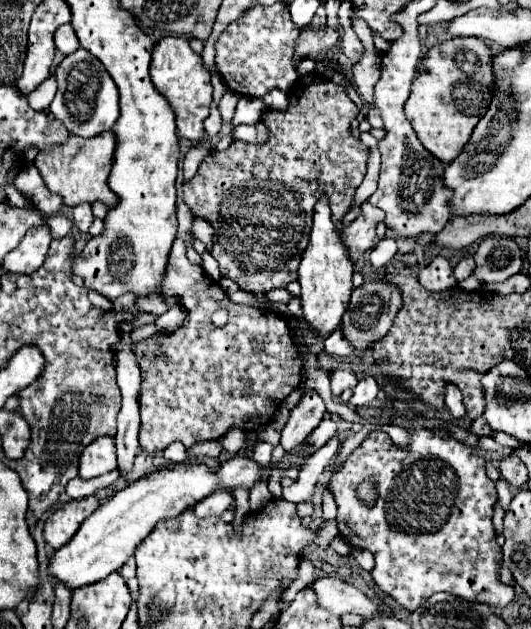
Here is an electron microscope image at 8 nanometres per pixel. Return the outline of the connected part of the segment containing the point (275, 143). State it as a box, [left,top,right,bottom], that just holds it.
[183,73,367,293]

